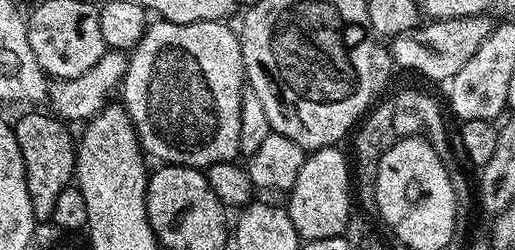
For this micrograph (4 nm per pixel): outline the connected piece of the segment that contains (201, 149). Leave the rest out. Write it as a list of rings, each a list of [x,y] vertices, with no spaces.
[[[154,20],[146,28],[143,39],[128,54],[129,66],[125,72],[119,90],[120,100],[123,102],[125,112],[133,120],[133,128],[137,130],[137,140],[141,148],[150,158],[158,157],[158,162],[171,165],[191,165],[194,169],[208,170],[210,165],[220,161],[232,161],[239,153],[239,111],[241,110],[241,96],[247,92],[245,68],[243,67],[243,51],[241,38],[236,32],[228,29],[225,21],[196,21],[195,23],[171,23],[170,21]]]

